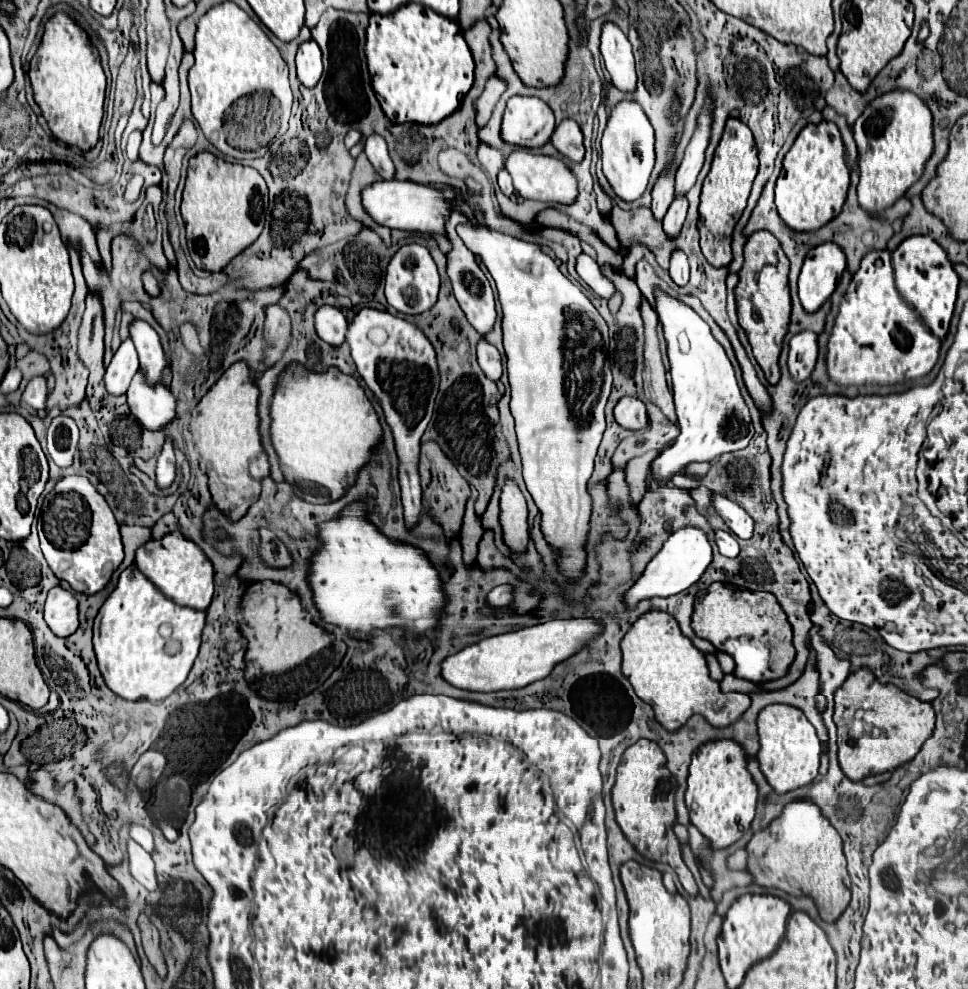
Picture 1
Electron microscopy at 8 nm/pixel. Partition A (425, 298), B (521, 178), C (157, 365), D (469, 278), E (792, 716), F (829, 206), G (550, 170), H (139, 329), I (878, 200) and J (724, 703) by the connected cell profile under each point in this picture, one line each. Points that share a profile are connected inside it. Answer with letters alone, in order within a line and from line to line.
A
B G
C H
D
E
F
I
J

